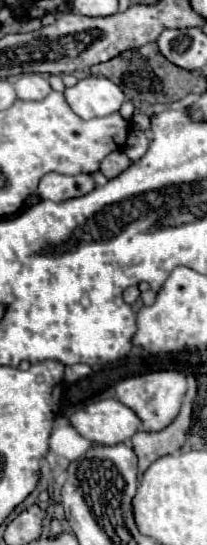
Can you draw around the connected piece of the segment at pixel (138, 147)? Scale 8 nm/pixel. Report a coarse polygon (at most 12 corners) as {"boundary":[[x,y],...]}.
{"boundary":[[130,129],[124,153],[138,161],[148,151],[144,131]]}

